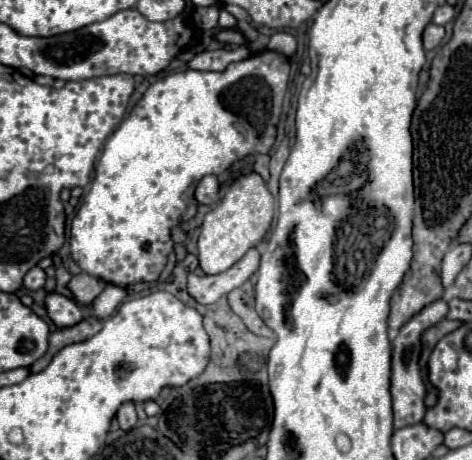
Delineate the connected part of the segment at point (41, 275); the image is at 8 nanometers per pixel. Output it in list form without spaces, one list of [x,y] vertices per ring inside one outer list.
[[[39,266],[31,268],[31,270],[25,274],[25,278],[23,278],[23,286],[25,286],[29,292],[35,292],[35,290],[43,288],[43,284],[45,284],[45,272],[43,272]]]

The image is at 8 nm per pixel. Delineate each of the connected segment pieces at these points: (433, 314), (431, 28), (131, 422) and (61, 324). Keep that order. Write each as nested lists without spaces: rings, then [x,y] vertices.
[[[435,300],[435,304],[429,304],[427,308],[423,308],[423,312],[419,312],[419,316],[413,316],[397,334],[397,338],[393,340],[393,362],[391,362],[391,398],[393,398],[393,412],[395,412],[395,428],[403,428],[403,426],[411,426],[411,424],[419,424],[423,422],[425,416],[425,384],[419,372],[419,356],[421,356],[421,334],[435,326],[437,322],[441,322],[447,314],[449,306],[445,300]]]
[[[429,24],[429,26],[425,28],[425,32],[423,32],[423,46],[425,46],[425,50],[437,48],[437,46],[441,44],[443,36],[445,36],[445,28],[443,28],[443,26]]]
[[[123,404],[117,412],[117,420],[121,430],[131,430],[137,424],[137,414],[135,414],[135,406],[133,404]]]
[[[51,292],[45,300],[45,306],[47,306],[49,318],[53,320],[53,324],[57,328],[69,328],[69,326],[75,326],[83,320],[83,314],[77,308],[77,304],[73,300],[61,296],[61,294]]]

